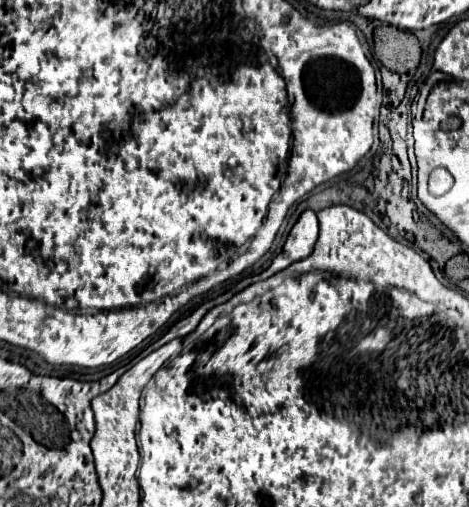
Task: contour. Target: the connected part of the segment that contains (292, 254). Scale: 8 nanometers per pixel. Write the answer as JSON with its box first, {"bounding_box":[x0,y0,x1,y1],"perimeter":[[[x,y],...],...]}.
{"bounding_box":[253,209,319,283],"perimeter":[[[307,209],[299,217],[299,221],[295,223],[295,227],[291,229],[291,233],[289,233],[289,237],[287,237],[287,241],[283,245],[281,255],[275,257],[273,263],[271,263],[271,267],[260,273],[259,277],[255,277],[253,283],[265,281],[271,275],[279,273],[281,269],[289,267],[291,263],[301,261],[303,257],[309,257],[313,253],[313,247],[315,247],[315,241],[317,241],[317,229],[319,229],[317,227],[317,217],[315,217],[313,211]]]}

